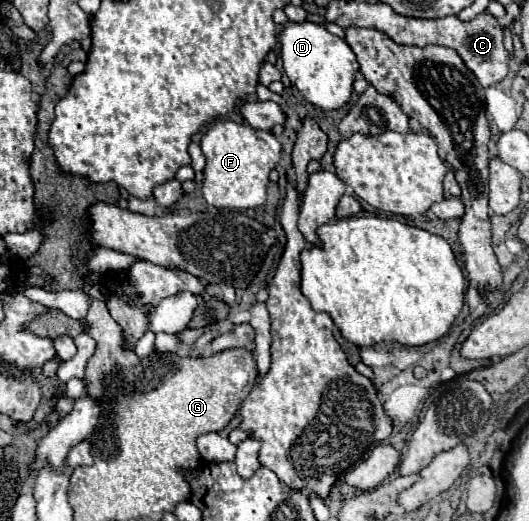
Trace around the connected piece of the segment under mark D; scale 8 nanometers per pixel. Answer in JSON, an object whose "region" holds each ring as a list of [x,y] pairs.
{"region":[[[289,22],[283,28],[279,42],[283,70],[309,104],[323,110],[335,110],[351,98],[353,76],[359,70],[359,62],[343,38],[329,34],[321,24],[315,22]]]}

